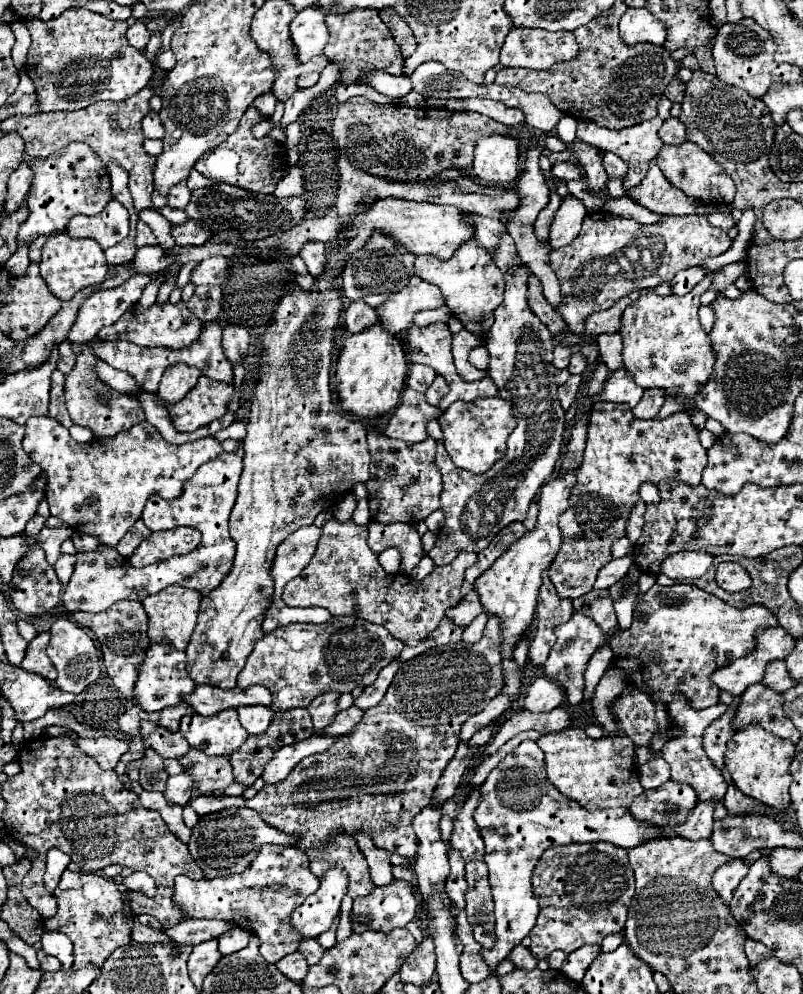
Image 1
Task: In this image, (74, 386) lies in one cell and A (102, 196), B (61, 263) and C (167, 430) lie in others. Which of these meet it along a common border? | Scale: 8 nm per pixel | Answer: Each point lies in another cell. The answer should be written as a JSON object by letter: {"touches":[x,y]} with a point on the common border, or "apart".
{"A":"apart","B":"apart","C":{"touches":[140,406]}}

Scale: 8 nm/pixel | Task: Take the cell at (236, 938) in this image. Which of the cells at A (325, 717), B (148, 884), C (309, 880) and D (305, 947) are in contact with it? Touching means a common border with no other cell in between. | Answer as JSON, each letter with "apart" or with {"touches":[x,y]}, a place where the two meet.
{"A":"apart","B":"apart","C":{"touches":[244,929]},"D":"apart"}

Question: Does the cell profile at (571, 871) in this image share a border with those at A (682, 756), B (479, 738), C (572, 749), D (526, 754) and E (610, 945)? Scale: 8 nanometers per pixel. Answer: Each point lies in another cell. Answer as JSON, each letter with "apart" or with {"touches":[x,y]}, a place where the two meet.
{"A":"apart","B":"apart","C":"apart","D":{"touches":[554,847]},"E":{"touches":[609,934]}}

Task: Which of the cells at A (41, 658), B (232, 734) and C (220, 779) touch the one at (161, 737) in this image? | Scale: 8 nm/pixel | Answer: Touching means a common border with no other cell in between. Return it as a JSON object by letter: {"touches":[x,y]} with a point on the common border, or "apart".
{"A":"apart","B":{"touches":[184,737]},"C":{"touches":[184,753]}}

